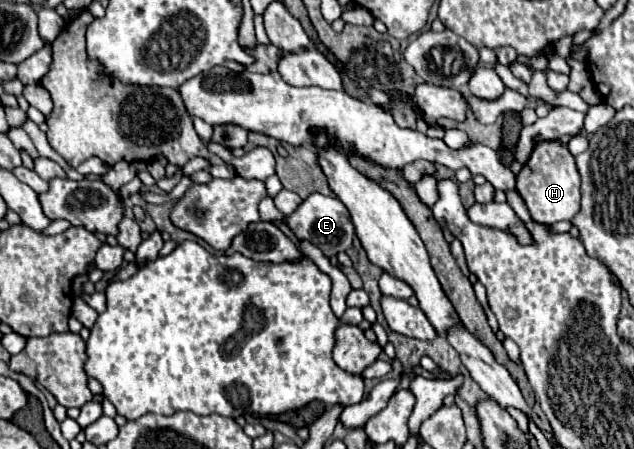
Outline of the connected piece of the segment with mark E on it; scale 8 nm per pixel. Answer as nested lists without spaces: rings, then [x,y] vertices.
[[[309,194],[295,212],[287,214],[283,218],[283,222],[287,224],[287,228],[293,232],[293,236],[297,240],[305,240],[305,242],[311,242],[313,246],[317,246],[323,256],[331,258],[331,256],[337,256],[339,252],[345,252],[351,242],[353,242],[353,236],[355,236],[355,228],[349,220],[349,212],[347,208],[343,206],[341,200],[333,198],[333,196],[323,196],[323,194]]]

